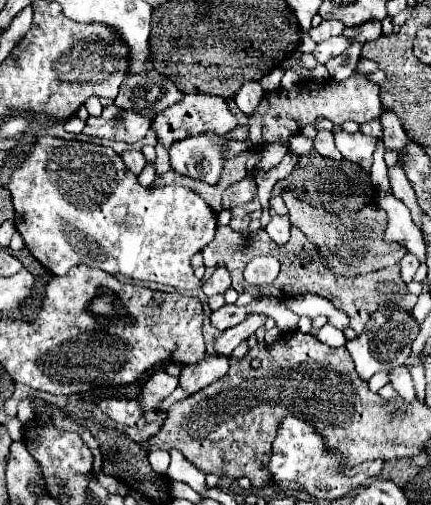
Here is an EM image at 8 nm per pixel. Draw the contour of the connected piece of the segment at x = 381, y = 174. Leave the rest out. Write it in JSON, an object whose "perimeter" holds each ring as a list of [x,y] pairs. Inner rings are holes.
{"perimeter":[[[378,140],[378,148],[374,152],[374,164],[370,168],[370,176],[372,176],[372,184],[378,188],[378,190],[390,190],[390,182],[388,182],[388,168],[386,168],[386,162],[384,162],[384,144],[382,140]]]}

